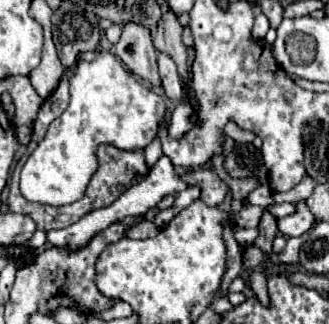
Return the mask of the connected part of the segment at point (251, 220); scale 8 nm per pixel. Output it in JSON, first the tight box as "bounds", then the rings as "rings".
{"bounds":[231,206,265,228],"rings":[[[243,206],[239,214],[231,216],[231,224],[235,224],[235,228],[255,228],[265,210],[263,206]]]}

